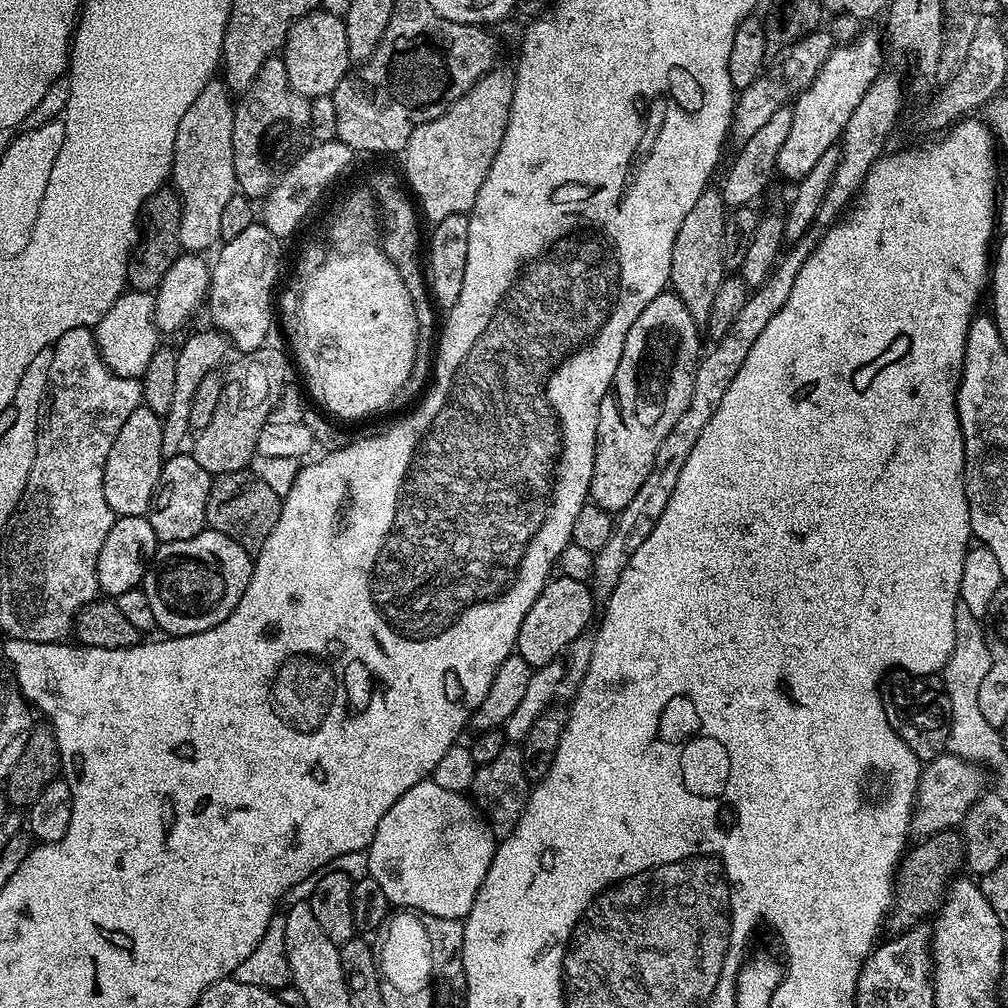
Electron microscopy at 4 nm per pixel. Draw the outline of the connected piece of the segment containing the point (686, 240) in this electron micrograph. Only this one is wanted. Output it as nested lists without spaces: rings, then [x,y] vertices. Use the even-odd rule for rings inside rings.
[[[719,191],[702,193],[694,202],[690,214],[682,218],[678,234],[674,238],[674,254],[670,254],[670,288],[690,310],[698,322],[710,318],[710,306],[714,306],[714,294],[726,275],[726,205]]]

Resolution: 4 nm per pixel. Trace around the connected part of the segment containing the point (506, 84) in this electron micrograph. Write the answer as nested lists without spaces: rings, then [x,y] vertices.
[[[493,67],[441,116],[418,126],[406,142],[402,176],[428,222],[471,212],[474,198],[478,198],[478,190],[490,174],[490,162],[494,162],[494,154],[502,146],[502,134],[506,134],[516,81],[511,67],[500,67]]]

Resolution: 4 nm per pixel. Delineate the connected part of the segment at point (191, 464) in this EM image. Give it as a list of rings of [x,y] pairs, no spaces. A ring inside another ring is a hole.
[[[179,454],[165,459],[160,468],[156,493],[152,495],[152,504],[146,513],[160,544],[182,542],[186,538],[194,538],[194,534],[205,531],[208,522],[206,502],[210,498],[212,481],[213,477],[198,466],[198,462],[190,454]]]

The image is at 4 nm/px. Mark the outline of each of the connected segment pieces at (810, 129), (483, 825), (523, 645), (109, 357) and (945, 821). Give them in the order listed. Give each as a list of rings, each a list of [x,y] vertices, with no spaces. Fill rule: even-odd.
[[[860,36],[853,44],[833,47],[811,84],[796,97],[791,105],[792,121],[790,135],[782,142],[782,150],[778,150],[776,172],[784,175],[791,182],[799,182],[803,176],[814,170],[818,158],[826,154],[843,137],[846,122],[850,122],[850,114],[862,102],[862,94],[870,90],[873,82],[882,75],[884,52],[880,49],[880,40],[876,36]]]
[[[427,780],[411,787],[382,816],[366,852],[366,870],[385,891],[389,905],[402,910],[428,913],[434,917],[462,920],[468,915],[485,880],[497,843],[483,813],[465,793],[443,789],[437,783]]]
[[[560,574],[549,579],[542,594],[534,598],[534,606],[530,606],[518,630],[515,646],[515,651],[532,669],[541,668],[560,659],[570,642],[574,642],[574,638],[581,636],[589,627],[588,623],[592,620],[593,589],[588,589],[584,583],[583,579]]]
[[[125,292],[116,299],[114,306],[94,325],[96,345],[104,365],[114,374],[131,380],[140,378],[154,357],[156,349],[161,347],[162,333],[156,329],[154,320],[155,295],[151,292]]]
[[[942,754],[923,765],[916,791],[916,807],[912,813],[911,831],[917,837],[933,836],[963,825],[964,817],[986,791],[985,773],[977,765],[951,754]]]

